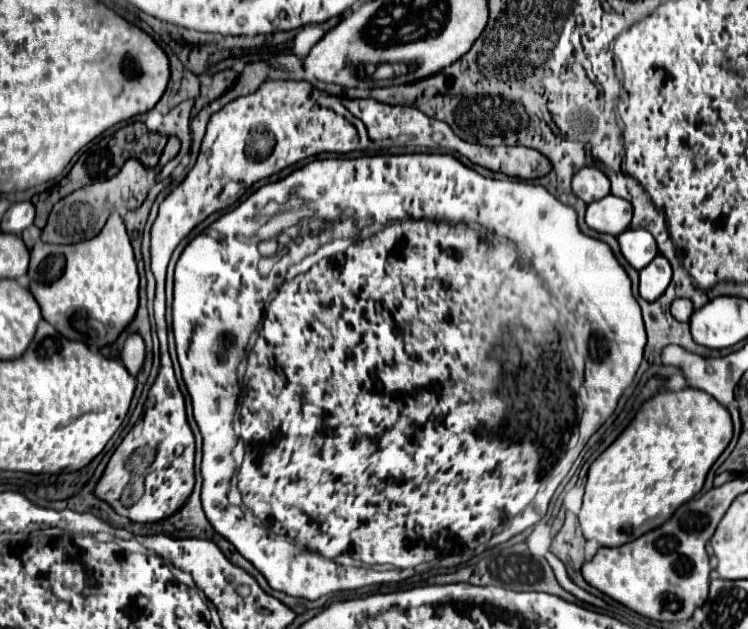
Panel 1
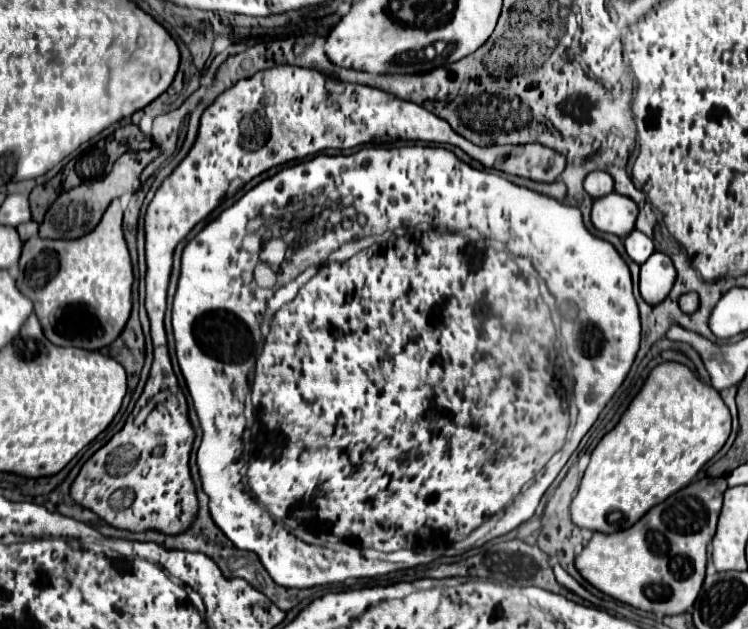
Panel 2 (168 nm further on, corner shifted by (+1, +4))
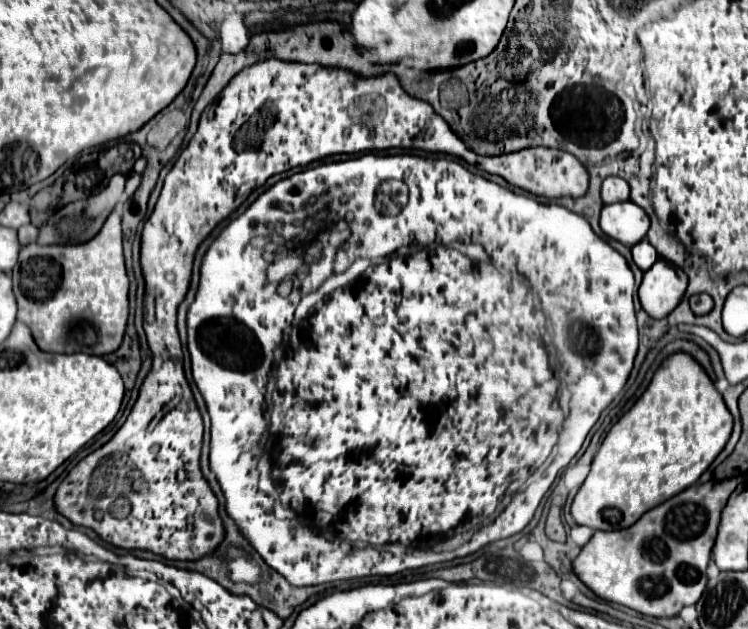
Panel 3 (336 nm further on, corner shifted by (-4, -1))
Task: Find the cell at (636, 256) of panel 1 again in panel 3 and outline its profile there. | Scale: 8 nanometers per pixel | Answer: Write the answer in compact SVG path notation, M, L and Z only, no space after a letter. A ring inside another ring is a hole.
M642 239L640 243L636 243L636 245L632 247L632 259L634 259L634 263L636 263L642 271L646 271L648 267L654 265L654 261L658 259L658 253L656 253L656 249L648 243L648 239Z

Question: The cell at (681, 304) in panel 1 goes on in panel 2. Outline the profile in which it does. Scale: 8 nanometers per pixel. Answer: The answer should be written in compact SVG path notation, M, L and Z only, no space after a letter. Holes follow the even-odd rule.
M695 292L683 294L683 296L679 298L679 306L681 306L681 310L683 310L685 314L691 314L691 312L695 312L695 310L699 308L699 296L697 296Z

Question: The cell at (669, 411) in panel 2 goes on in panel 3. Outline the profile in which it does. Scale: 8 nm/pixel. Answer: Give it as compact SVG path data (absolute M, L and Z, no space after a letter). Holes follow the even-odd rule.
M684 351L668 355L662 361L660 369L654 373L642 397L632 405L630 411L626 411L618 419L616 425L612 425L606 439L602 441L592 461L590 473L572 501L570 513L574 521L578 525L588 525L592 529L602 531L630 527L646 511L654 509L672 495L678 495L686 487L694 485L728 443L732 427L732 415L730 411L726 411L726 403L714 387L708 373L704 371L704 367Z

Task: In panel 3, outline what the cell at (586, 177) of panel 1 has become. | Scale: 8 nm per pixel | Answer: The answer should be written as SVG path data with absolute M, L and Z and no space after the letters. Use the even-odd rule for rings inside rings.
M606 177L602 183L602 201L620 203L630 199L630 185L622 177Z

